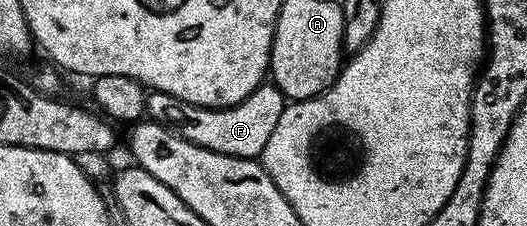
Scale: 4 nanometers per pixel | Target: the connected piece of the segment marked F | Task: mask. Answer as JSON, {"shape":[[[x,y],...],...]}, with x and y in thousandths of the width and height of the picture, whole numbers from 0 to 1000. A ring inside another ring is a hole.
{"shape":[[[499,358],[446,473],[381,473],[364,465],[342,429],[326,429],[326,412],[285,403],[277,429],[277,509],[290,540],[321,562],[349,624],[364,624],[364,642],[402,659],[402,677],[425,677],[433,695],[457,704],[490,704],[495,668],[510,642],[512,611],[526,580],[529,593],[545,451],[535,398],[512,358]]]}

